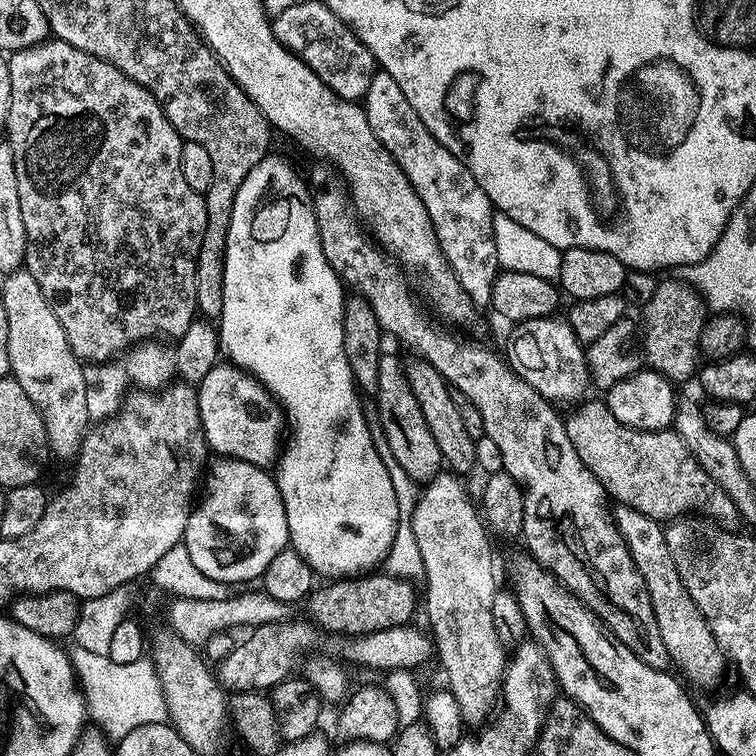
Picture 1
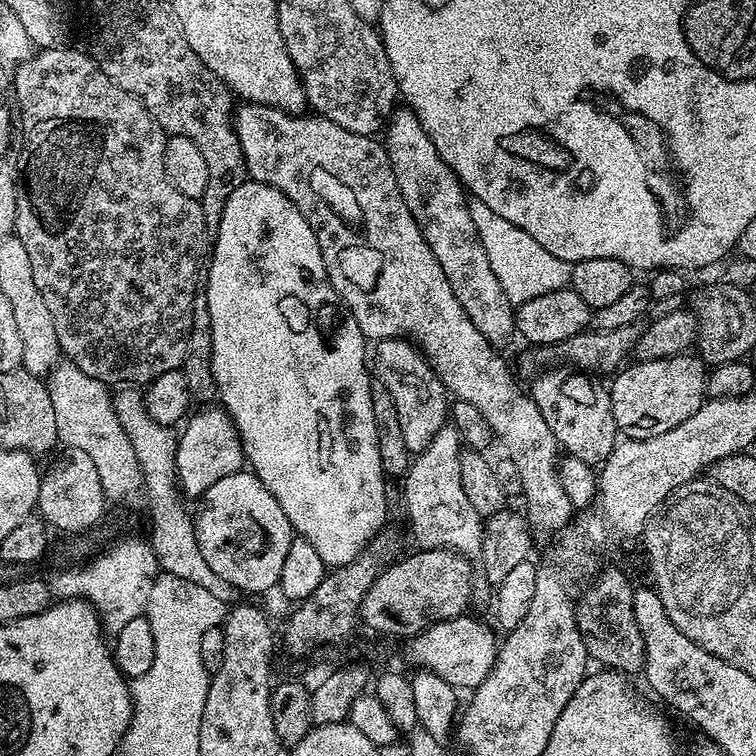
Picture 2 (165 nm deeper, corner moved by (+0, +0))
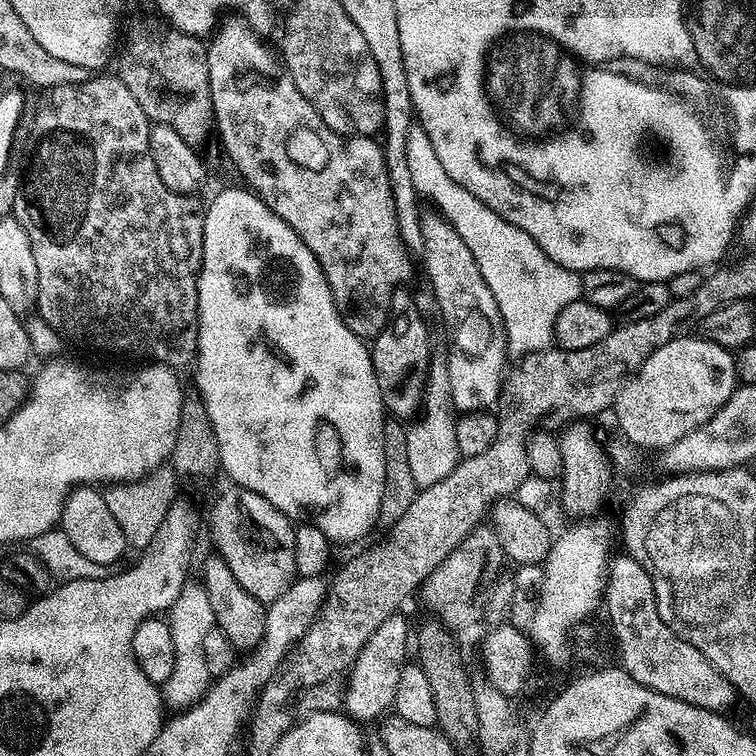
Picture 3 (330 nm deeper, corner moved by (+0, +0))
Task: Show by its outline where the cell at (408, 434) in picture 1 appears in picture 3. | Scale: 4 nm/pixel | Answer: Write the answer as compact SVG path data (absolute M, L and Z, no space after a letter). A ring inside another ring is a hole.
M404 308L401 312L393 311L389 315L388 325L371 341L370 351L385 409L396 418L415 417L424 403L428 367L431 366L434 355L432 340L428 337L428 324L420 317L419 310Z

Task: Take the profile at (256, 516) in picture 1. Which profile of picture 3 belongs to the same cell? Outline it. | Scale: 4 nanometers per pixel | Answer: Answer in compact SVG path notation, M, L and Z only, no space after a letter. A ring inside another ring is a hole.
M228 486L228 489L212 504L212 513L207 513L206 528L212 531L212 544L215 551L234 570L234 578L242 582L242 590L254 594L260 603L267 606L273 600L282 598L286 590L297 579L296 567L294 566L294 534L296 533L293 521L283 516L262 494L254 494L254 490Z

